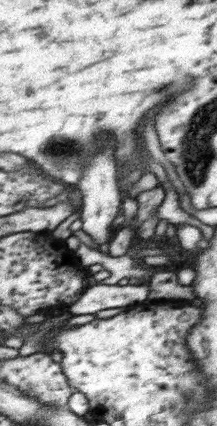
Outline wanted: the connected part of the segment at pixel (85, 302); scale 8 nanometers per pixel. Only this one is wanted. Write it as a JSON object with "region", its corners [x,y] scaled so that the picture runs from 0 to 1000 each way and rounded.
{"region":[[[475,669],[406,674],[313,728],[327,739],[410,739],[465,725],[645,716],[682,692],[677,669]]]}

